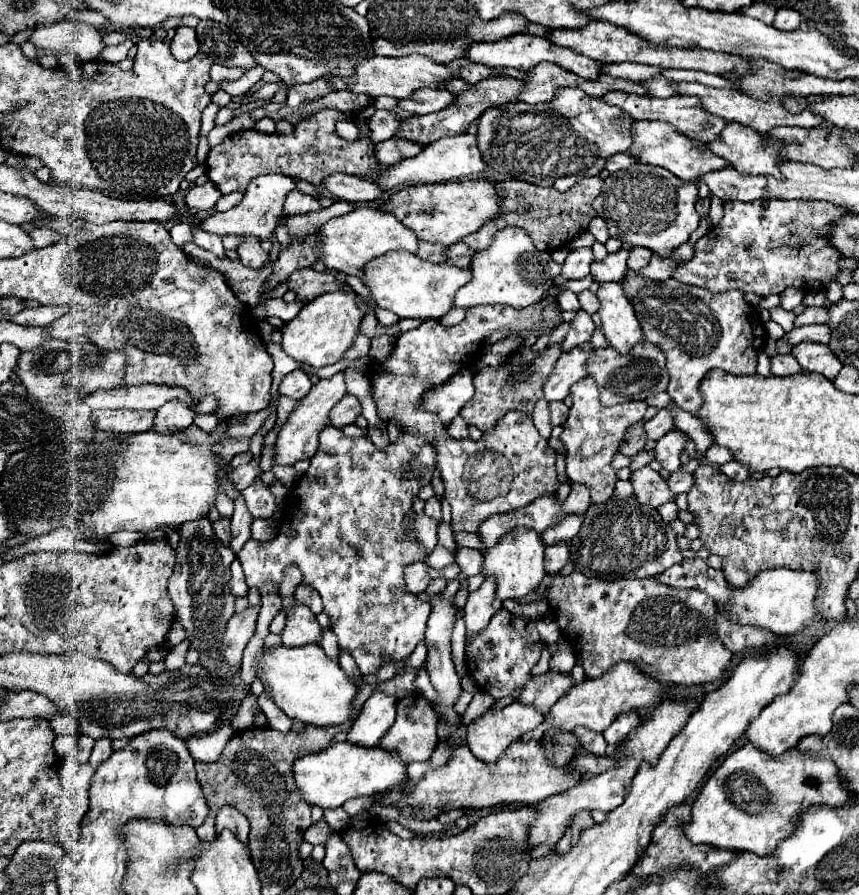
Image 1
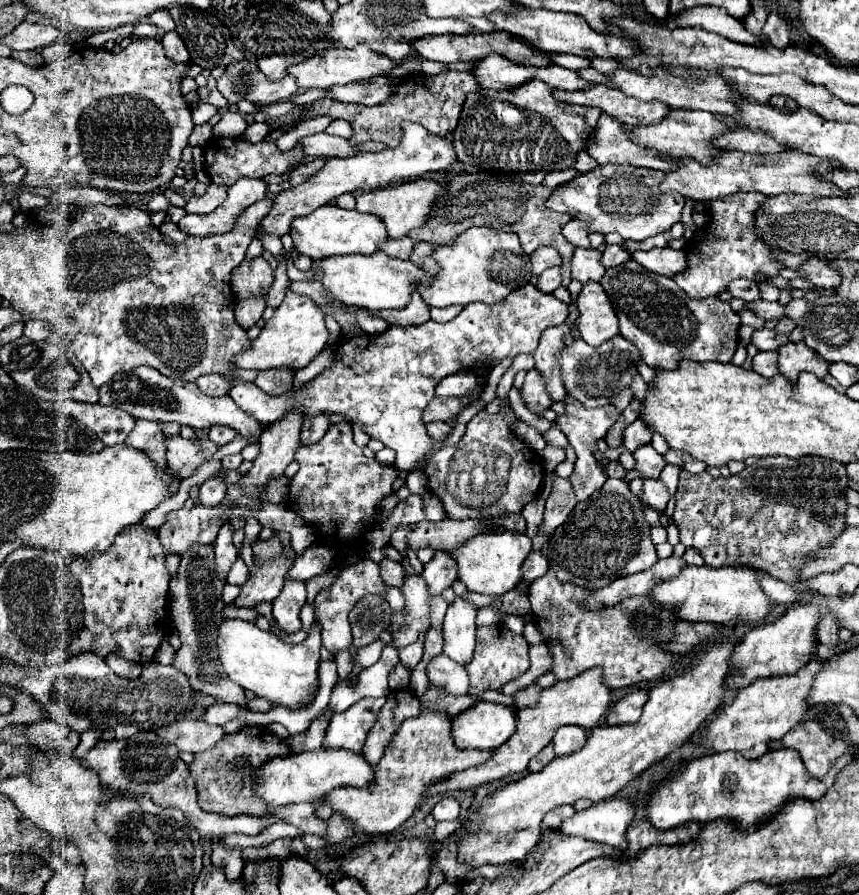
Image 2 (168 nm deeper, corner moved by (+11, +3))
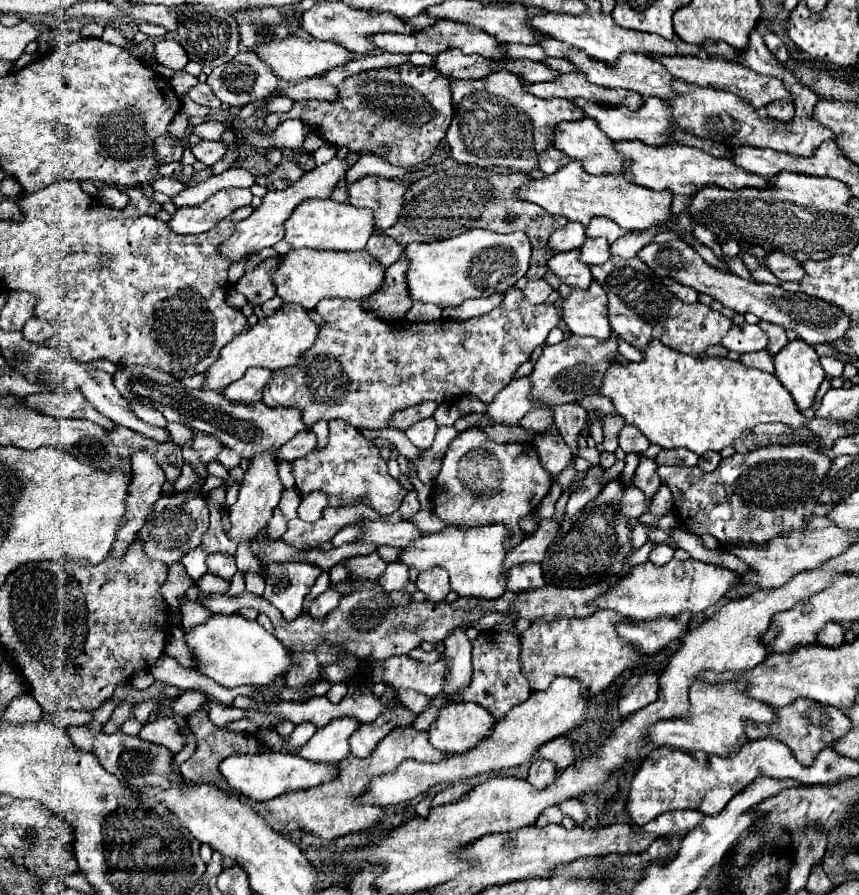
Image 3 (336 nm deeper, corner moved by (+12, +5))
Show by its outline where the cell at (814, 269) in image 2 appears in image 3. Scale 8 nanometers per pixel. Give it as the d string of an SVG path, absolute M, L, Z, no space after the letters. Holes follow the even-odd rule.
M770 253L766 257L766 265L768 269L780 279L780 281L800 281L806 277L806 273L802 271L802 265L792 259L790 255L784 255L784 253Z

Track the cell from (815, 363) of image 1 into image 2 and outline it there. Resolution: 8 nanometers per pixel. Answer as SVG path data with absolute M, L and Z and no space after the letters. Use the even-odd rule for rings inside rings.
M803 341L785 343L783 347L779 347L779 365L777 367L779 367L779 373L785 375L791 383L797 383L797 379L803 371L809 371L809 373L817 375L819 379L825 379L825 375L829 373L827 371L829 363L813 349L807 349L807 345L803 345Z

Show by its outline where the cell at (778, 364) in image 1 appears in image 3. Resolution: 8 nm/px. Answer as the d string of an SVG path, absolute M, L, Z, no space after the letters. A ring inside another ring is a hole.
M762 349L758 353L746 353L740 357L740 361L746 365L746 367L752 367L752 369L760 369L760 371L766 371L766 373L774 373L774 355L768 355L768 349Z

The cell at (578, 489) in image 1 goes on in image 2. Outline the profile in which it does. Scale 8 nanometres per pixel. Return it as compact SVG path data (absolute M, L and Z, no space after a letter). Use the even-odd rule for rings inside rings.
M553 477L553 489L551 489L551 495L547 497L545 515L543 515L543 523L539 525L539 533L533 539L533 551L543 549L543 545L551 539L555 529L559 525L563 525L563 521L567 519L567 515L571 513L571 509L575 505L577 505L577 501L575 501L569 479Z

